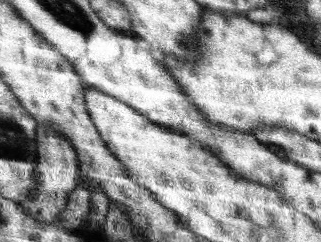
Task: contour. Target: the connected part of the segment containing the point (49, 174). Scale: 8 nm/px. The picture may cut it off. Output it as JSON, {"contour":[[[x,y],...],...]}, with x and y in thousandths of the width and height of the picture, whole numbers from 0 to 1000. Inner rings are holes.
{"contour":[[[150,512],[125,521],[118,533],[118,640],[121,640],[121,715],[118,715],[118,802],[106,831],[75,839],[93,884],[112,893],[112,905],[131,917],[187,921],[196,897],[193,868],[206,872],[218,839],[218,802],[243,781],[252,748],[252,661],[243,612],[231,603],[227,579],[150,525]]]}

